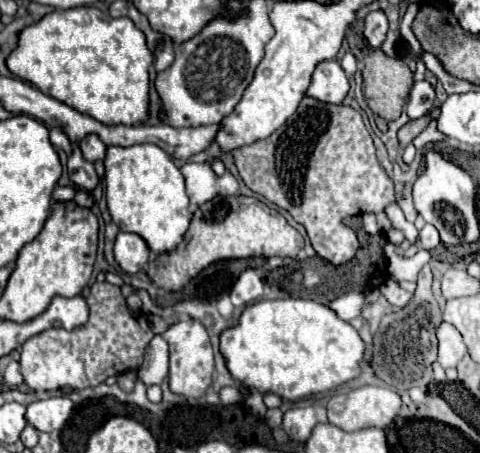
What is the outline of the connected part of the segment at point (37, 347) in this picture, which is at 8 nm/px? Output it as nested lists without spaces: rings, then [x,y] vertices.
[[[96,281],[86,301],[90,307],[86,325],[72,331],[46,329],[22,345],[18,365],[30,391],[54,391],[60,387],[84,389],[102,383],[110,375],[140,367],[144,347],[154,337],[146,315],[142,311],[130,311],[120,287],[108,281]]]

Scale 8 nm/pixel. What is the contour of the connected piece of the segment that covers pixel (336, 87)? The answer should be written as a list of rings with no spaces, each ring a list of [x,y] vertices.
[[[324,61],[316,67],[312,75],[308,95],[326,103],[342,103],[348,93],[348,87],[348,77],[338,65],[338,61]]]

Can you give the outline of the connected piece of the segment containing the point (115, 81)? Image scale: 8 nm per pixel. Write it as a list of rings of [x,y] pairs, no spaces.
[[[74,7],[66,11],[56,9],[44,15],[40,21],[24,27],[18,33],[18,45],[6,59],[8,69],[16,77],[32,83],[42,93],[106,125],[136,125],[146,119],[150,83],[148,69],[152,67],[152,63],[154,57],[146,47],[144,33],[136,29],[128,17],[114,19],[96,7]]]

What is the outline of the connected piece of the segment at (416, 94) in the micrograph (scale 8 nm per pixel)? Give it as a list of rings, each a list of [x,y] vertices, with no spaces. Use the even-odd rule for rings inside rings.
[[[414,81],[410,87],[410,97],[406,103],[406,113],[410,119],[424,117],[436,101],[436,91],[428,81]]]

